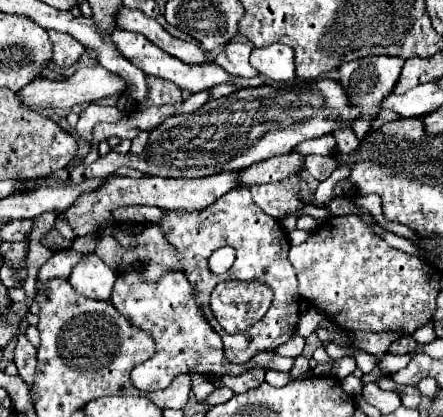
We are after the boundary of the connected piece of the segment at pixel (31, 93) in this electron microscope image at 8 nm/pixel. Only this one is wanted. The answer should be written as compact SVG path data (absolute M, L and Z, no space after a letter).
M86 65L78 67L74 75L70 75L64 81L48 81L48 79L34 79L30 85L26 85L18 95L20 101L28 109L44 109L44 107L74 107L74 105L86 105L102 97L118 97L128 89L126 81L120 79L120 75L106 71L100 65Z

